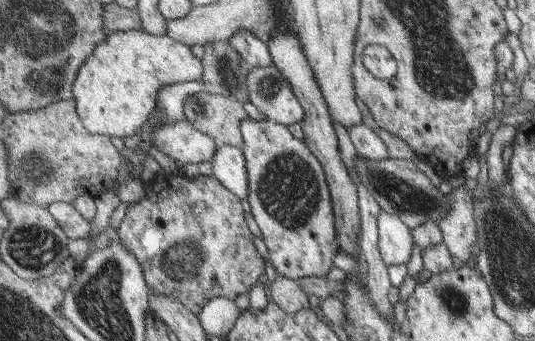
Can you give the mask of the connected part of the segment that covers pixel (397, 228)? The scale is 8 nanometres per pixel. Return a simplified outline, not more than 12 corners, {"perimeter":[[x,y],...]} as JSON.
{"perimeter":[[378,211],[377,248],[390,270],[412,254],[411,230]]}

